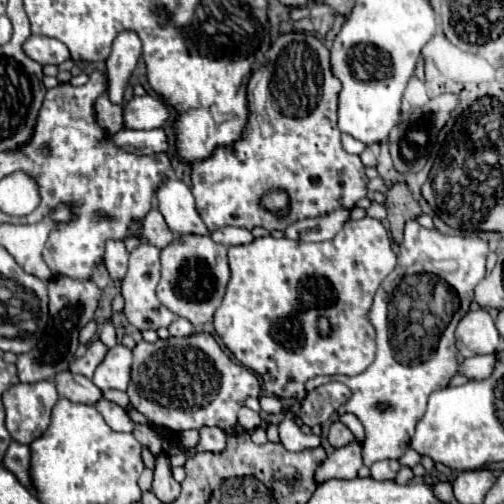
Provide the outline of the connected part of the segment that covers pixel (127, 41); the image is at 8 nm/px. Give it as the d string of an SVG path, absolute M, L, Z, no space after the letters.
M121 32L113 40L111 54L107 58L107 78L109 78L109 100L111 104L123 102L123 88L141 56L141 40L135 32Z

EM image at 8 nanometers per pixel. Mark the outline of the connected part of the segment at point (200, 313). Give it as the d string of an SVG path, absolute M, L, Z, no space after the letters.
M177 236L167 248L161 250L161 280L157 296L165 308L197 326L213 320L213 312L223 300L227 282L227 246L213 242L211 236Z

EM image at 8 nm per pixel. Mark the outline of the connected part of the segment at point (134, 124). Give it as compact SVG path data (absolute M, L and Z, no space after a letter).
M133 96L123 104L123 128L129 130L153 130L161 128L167 120L169 110L163 100L145 96Z

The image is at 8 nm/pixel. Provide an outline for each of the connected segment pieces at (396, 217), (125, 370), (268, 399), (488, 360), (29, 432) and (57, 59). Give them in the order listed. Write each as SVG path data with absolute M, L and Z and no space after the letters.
M393 184L385 194L385 208L387 220L391 226L391 234L395 242L403 240L403 226L409 218L417 218L421 214L419 202L409 192L407 184Z
M117 344L115 348L109 348L105 360L97 366L91 382L101 390L125 390L131 376L131 362L133 354L123 344Z
M261 396L261 398L259 398L259 404L261 404L261 410L271 412L271 414L279 414L279 412L283 410L281 400L275 398L275 396Z
M473 356L473 358L459 358L459 374L467 376L469 380L483 380L493 372L495 356Z
M41 380L41 384L17 384L3 394L7 414L7 430L13 440L31 444L39 438L51 418L51 408L59 400L55 384Z
M29 36L23 44L25 54L39 64L61 64L69 58L69 50L55 38L49 36Z

